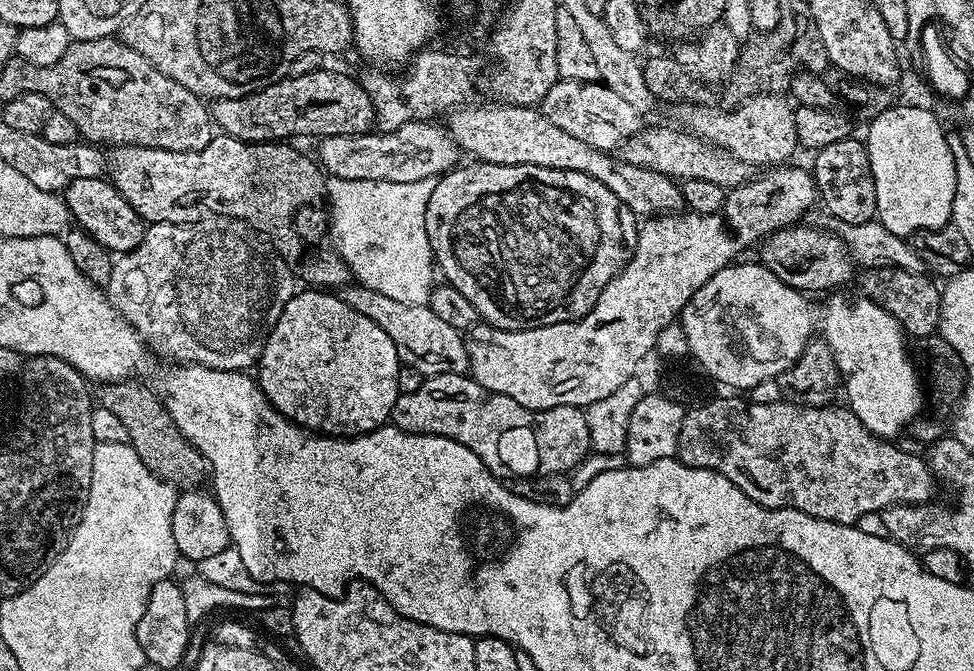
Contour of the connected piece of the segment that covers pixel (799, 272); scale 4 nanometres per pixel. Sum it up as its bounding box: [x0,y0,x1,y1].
[759,226,854,292]

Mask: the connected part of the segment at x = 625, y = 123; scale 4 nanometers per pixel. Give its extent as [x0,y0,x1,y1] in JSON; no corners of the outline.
[542,80,641,150]

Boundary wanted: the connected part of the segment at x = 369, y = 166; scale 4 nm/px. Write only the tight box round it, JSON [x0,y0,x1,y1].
[318,121,458,182]

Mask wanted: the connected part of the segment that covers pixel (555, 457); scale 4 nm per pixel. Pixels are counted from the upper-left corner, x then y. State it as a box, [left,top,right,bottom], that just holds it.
[391,372,592,478]

